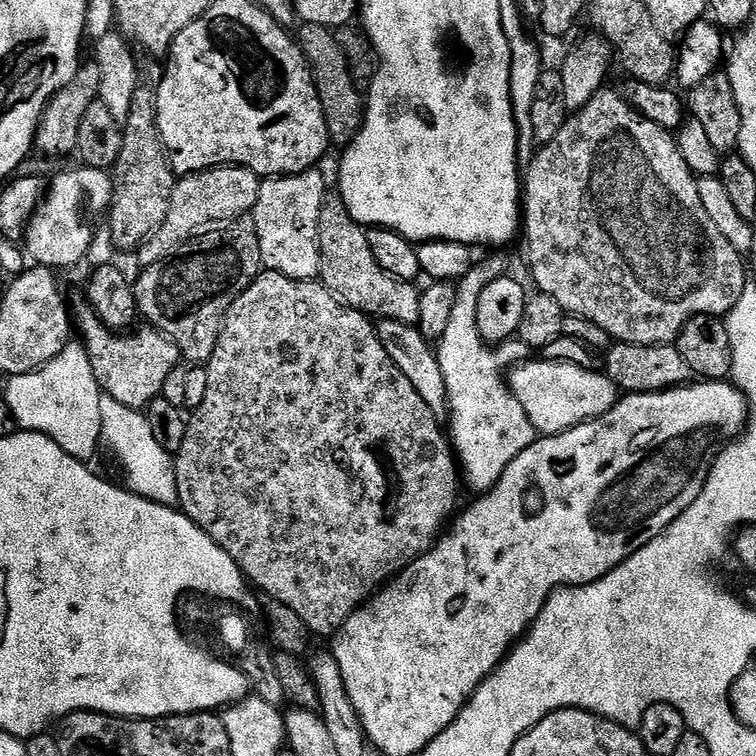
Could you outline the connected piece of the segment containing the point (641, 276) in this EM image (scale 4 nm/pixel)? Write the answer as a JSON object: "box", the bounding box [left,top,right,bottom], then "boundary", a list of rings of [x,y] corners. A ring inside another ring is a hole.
{"box":[522,90,746,344],"boundary":[[[601,90],[586,102],[583,109],[571,113],[561,123],[556,137],[549,140],[532,157],[527,165],[528,176],[526,172],[522,180],[522,240],[524,236],[524,252],[528,255],[528,272],[532,275],[533,282],[537,284],[536,288],[552,298],[554,304],[565,313],[588,319],[600,327],[609,338],[621,344],[668,344],[675,341],[676,335],[690,318],[723,317],[736,304],[736,297],[746,287],[743,264],[745,261],[732,254],[723,256],[719,246],[712,241],[713,233],[698,215],[694,173],[684,160],[684,155],[680,153],[677,141],[673,137],[671,140],[668,136],[671,135],[659,124],[655,124],[653,120],[647,120],[643,114],[637,112],[623,95],[615,96],[612,92]]]}

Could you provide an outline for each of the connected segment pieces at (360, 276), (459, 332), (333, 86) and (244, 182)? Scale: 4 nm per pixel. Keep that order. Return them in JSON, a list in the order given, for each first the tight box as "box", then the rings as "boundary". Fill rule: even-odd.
[{"box":[318,207,421,326],"boundary":[[[325,207],[318,220],[318,249],[320,252],[318,279],[320,283],[329,288],[332,291],[332,295],[340,303],[347,308],[353,308],[364,313],[369,318],[375,317],[374,314],[377,312],[377,317],[380,320],[397,320],[403,324],[416,326],[419,322],[419,300],[421,295],[418,288],[415,288],[417,285],[412,282],[398,280],[388,272],[382,271],[374,258],[372,247],[368,245],[368,232],[348,215],[348,211],[344,207],[335,207]]]},{"box":[435,254,538,494],"boundary":[[[492,254],[473,263],[467,274],[460,278],[455,285],[448,327],[438,339],[435,349],[442,380],[446,385],[446,410],[448,415],[450,414],[448,434],[460,465],[463,483],[465,480],[474,494],[488,492],[496,484],[497,479],[503,474],[506,466],[513,458],[538,438],[536,428],[526,418],[526,412],[523,410],[522,404],[514,398],[514,394],[507,384],[507,379],[504,377],[511,364],[521,363],[529,359],[532,350],[518,338],[509,338],[501,344],[491,346],[481,338],[480,331],[477,328],[477,304],[482,290],[486,288],[490,281],[505,275],[507,270],[506,260],[500,254]]]},{"box":[298,23,362,146],"boundary":[[[301,23],[298,43],[304,54],[305,61],[312,73],[312,83],[318,89],[318,95],[323,101],[324,121],[328,126],[328,135],[340,146],[347,145],[352,137],[360,131],[362,123],[362,96],[352,89],[352,76],[348,73],[348,60],[335,40],[335,35],[320,32],[316,25]]]},{"box":[139,166,261,266],"boundary":[[[225,166],[222,168],[207,168],[201,172],[192,172],[189,176],[179,177],[172,185],[172,199],[168,202],[168,213],[164,219],[164,224],[160,231],[155,233],[154,238],[139,249],[141,265],[147,266],[163,260],[169,252],[180,247],[185,240],[192,239],[193,236],[211,229],[213,226],[220,226],[223,220],[232,220],[235,216],[251,213],[256,204],[256,198],[260,193],[261,177],[248,168],[237,168],[235,166]]]}]

